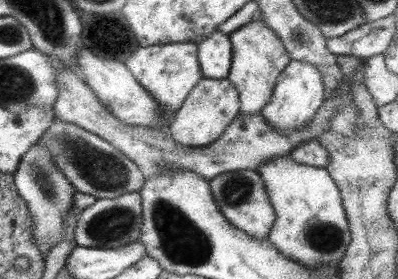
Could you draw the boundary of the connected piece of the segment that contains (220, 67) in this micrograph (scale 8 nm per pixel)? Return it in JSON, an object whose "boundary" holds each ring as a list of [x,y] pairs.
{"boundary":[[[214,31],[197,45],[201,75],[207,79],[226,79],[230,68],[231,45],[228,35]]]}

